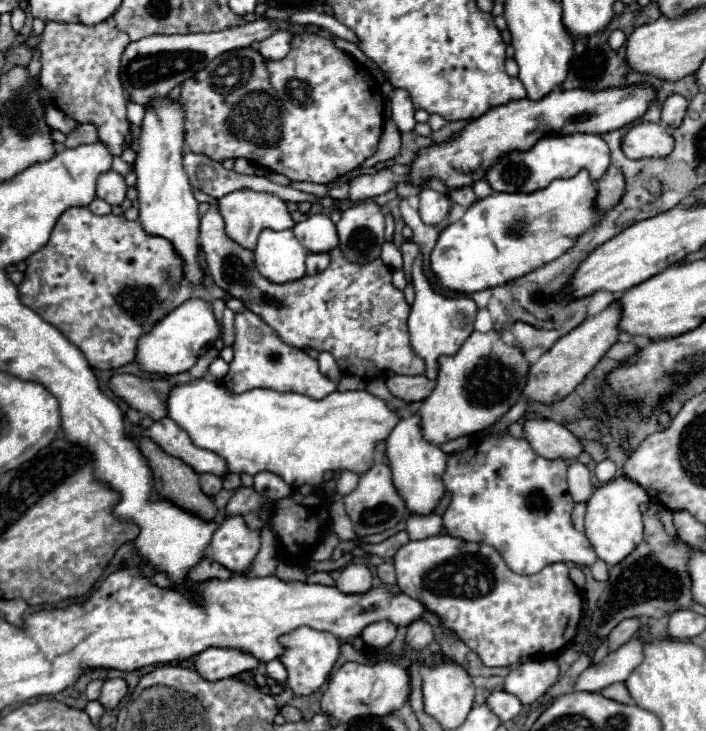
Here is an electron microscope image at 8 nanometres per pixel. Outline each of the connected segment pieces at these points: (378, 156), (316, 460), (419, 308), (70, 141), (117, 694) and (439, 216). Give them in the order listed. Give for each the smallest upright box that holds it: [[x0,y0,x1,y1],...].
[[361,118,401,168],[167,380,401,488],[409,258,477,380],[65,124,97,148],[99,678,127,710],[419,186,451,226]]

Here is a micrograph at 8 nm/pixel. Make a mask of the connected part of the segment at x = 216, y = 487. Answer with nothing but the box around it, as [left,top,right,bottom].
[201,474,221,496]

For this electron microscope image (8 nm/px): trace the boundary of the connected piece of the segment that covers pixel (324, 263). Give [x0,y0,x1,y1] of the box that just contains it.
[307,254,329,276]

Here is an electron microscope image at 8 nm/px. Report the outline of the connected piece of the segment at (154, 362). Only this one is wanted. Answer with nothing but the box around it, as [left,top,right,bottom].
[135,298,219,374]

